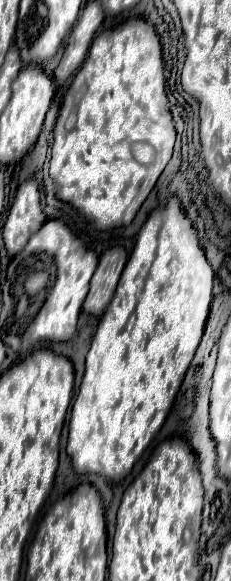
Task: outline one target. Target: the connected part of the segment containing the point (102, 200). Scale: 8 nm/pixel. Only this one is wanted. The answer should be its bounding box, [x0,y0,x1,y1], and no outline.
[49,18,176,231]

